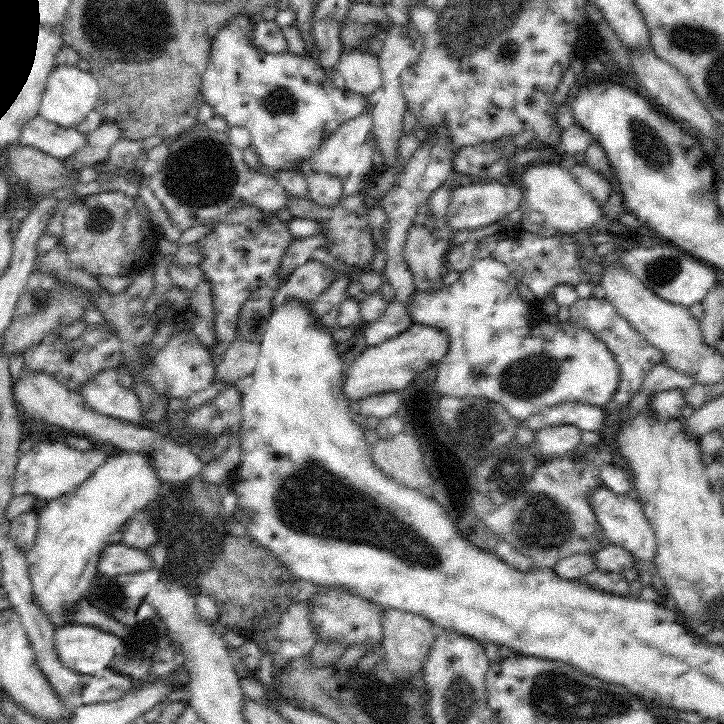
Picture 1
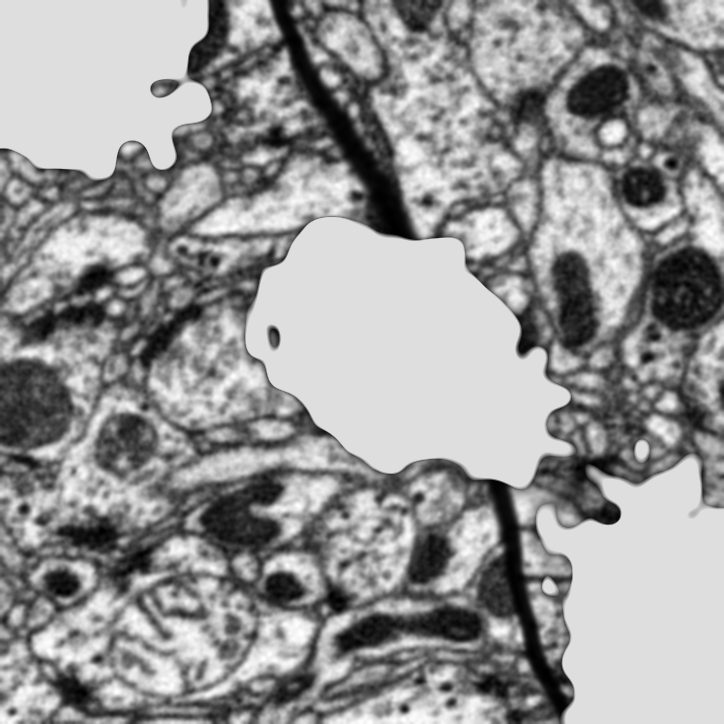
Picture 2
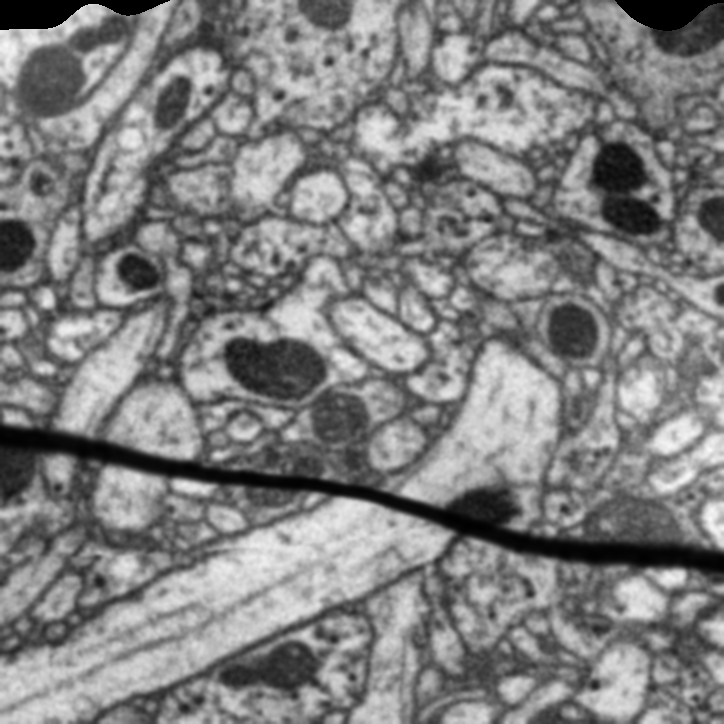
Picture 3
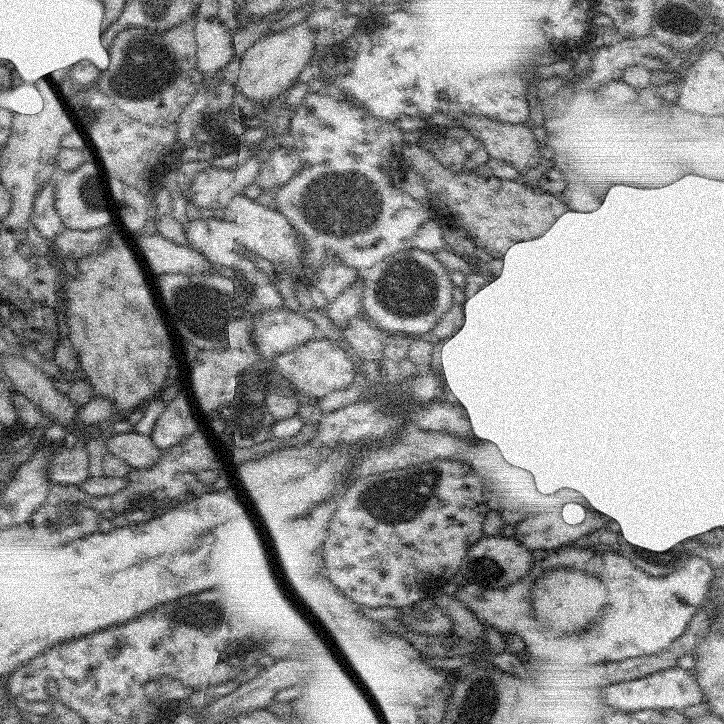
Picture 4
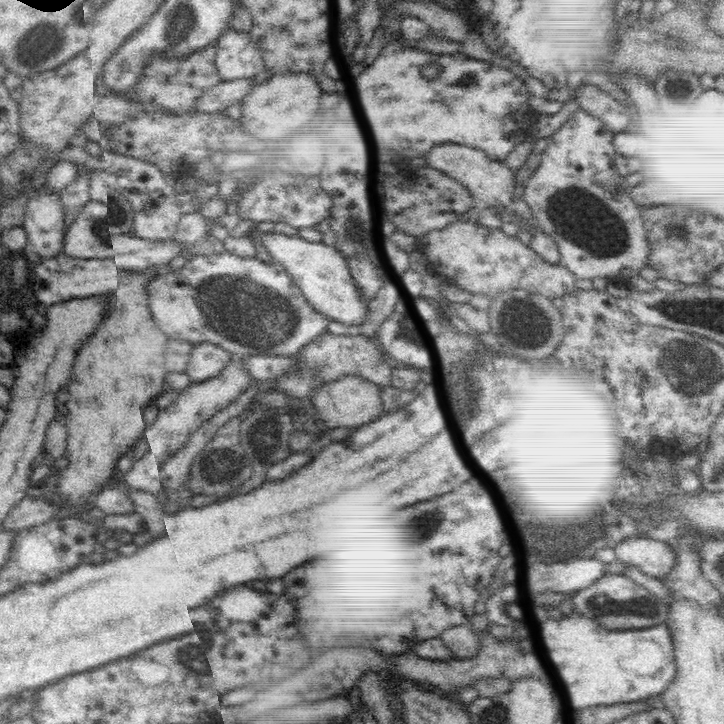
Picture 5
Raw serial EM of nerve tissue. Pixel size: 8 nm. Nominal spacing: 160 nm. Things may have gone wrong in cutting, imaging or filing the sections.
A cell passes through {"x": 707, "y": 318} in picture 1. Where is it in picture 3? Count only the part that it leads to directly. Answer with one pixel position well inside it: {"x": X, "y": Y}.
{"x": 81, "y": 295}

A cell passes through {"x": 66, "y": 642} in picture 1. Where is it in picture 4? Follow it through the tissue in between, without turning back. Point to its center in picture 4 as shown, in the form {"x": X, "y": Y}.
{"x": 643, "y": 614}

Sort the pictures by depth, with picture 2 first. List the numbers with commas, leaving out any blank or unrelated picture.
2, 4, 5, 3, 1

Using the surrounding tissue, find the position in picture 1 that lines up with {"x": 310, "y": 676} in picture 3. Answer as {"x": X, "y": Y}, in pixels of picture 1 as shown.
{"x": 538, "y": 711}

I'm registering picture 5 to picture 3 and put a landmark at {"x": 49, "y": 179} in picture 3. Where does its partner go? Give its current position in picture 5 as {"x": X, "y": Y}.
{"x": 38, "y": 135}

